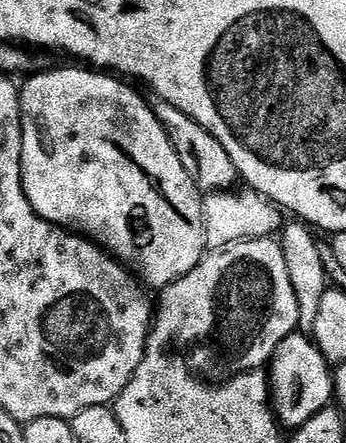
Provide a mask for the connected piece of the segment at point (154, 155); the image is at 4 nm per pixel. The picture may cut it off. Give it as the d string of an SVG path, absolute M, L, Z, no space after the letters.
M69 65L62 71L45 71L42 75L33 73L24 84L20 84L21 93L21 136L23 149L21 150L21 184L27 193L27 201L35 209L39 217L57 227L63 227L70 233L83 233L84 238L104 249L114 259L127 265L128 270L146 288L157 287L164 289L175 281L182 279L195 265L199 265L207 254L205 241L205 218L199 213L199 192L197 186L189 181L187 169L181 167L180 161L173 154L173 147L167 142L165 130L159 126L155 113L148 102L141 103L137 95L129 87L117 87L118 80L113 77L101 79L102 72L97 69L86 69L81 65Z

